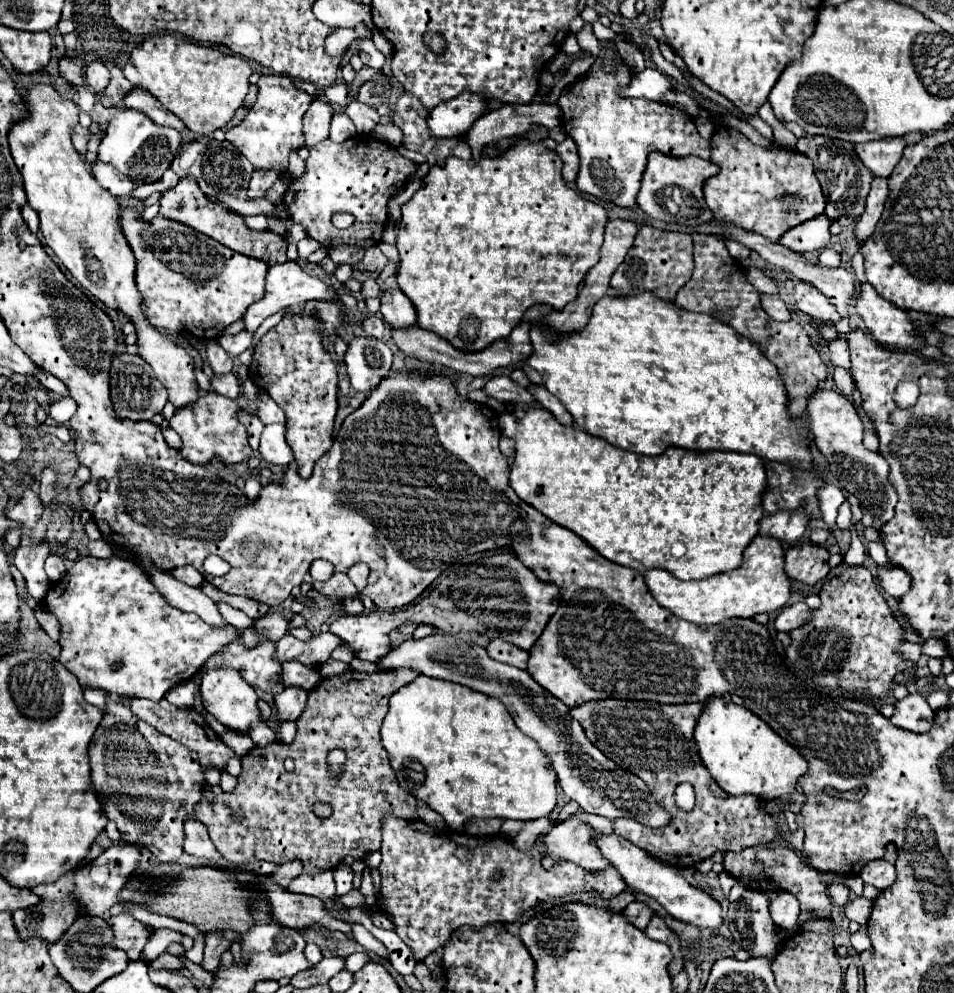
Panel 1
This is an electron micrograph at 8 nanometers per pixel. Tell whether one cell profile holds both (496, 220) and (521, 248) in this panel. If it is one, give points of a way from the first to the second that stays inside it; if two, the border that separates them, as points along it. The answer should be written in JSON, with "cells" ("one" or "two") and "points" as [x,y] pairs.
{"cells":"one","points":[[517,229]]}

